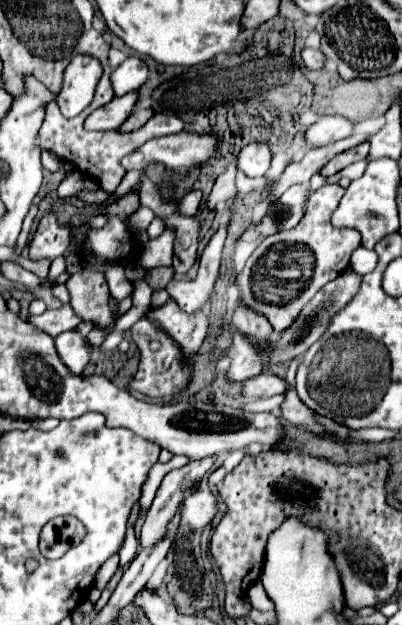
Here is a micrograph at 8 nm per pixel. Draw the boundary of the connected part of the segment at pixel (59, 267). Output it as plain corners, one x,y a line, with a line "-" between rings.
63,256
55,258
50,266
48,273
48,281
45,285
50,285
50,282
55,280
60,274
66,271
66,262

